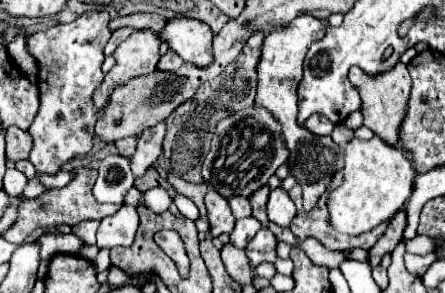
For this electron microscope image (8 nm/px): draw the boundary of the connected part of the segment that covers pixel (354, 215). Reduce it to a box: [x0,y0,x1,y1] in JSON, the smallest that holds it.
[327,135,415,235]

